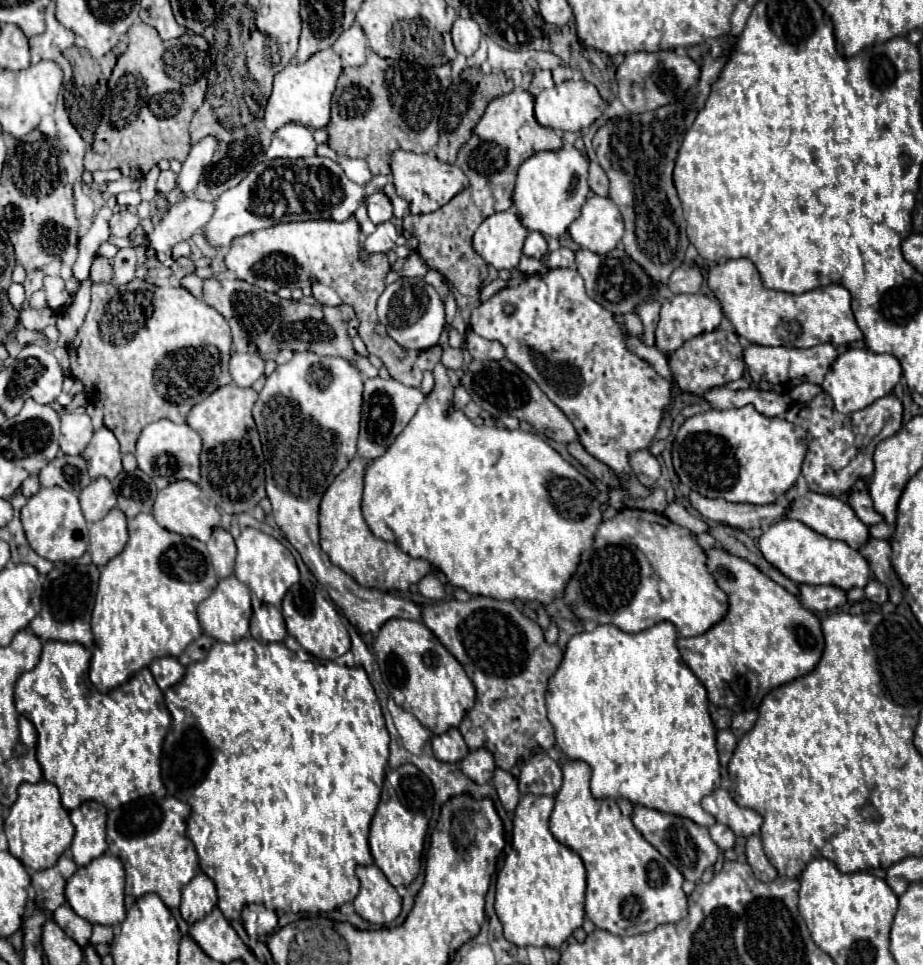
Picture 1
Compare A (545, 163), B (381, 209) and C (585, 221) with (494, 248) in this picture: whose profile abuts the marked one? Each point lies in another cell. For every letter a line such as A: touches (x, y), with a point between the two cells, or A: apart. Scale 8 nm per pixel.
A: touches (519, 219)
B: apart
C: apart

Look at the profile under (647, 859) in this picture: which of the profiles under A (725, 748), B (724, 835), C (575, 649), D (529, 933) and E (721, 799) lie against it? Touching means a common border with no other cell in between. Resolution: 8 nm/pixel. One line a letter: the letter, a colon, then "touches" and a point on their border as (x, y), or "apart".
A: apart
B: apart
C: touches (590, 779)
D: touches (573, 851)
E: apart

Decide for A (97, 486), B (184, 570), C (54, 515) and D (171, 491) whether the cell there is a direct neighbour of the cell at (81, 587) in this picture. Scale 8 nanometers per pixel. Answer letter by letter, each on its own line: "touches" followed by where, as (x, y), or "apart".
A: apart
B: touches (92, 610)
C: touches (68, 560)
D: apart

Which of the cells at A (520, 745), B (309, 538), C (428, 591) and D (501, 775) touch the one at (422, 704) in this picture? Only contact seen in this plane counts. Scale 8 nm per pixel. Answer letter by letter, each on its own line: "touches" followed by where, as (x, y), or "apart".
A: touches (459, 663)
B: touches (397, 617)
C: apart
D: apart

